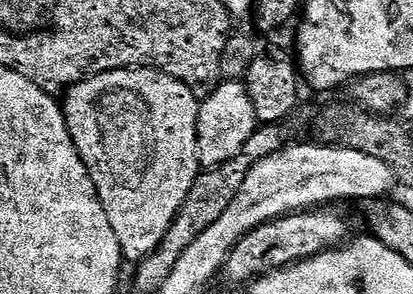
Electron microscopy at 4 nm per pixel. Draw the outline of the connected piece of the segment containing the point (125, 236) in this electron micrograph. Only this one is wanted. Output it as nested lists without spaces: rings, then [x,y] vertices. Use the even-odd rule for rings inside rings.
[[[133,68],[131,70],[111,70],[105,74],[94,74],[85,82],[69,87],[62,98],[62,109],[70,136],[74,140],[74,144],[78,148],[82,160],[88,166],[90,176],[98,188],[102,208],[106,208],[106,220],[110,220],[110,228],[114,228],[114,236],[118,236],[121,255],[127,261],[129,258],[129,263],[141,262],[143,258],[150,256],[150,252],[154,252],[154,248],[158,248],[158,244],[162,244],[162,240],[166,236],[166,232],[170,232],[170,224],[174,224],[186,196],[190,196],[190,188],[194,188],[194,180],[202,172],[198,140],[196,139],[200,102],[193,96],[192,89],[184,82],[179,82],[174,76],[151,68]]]

